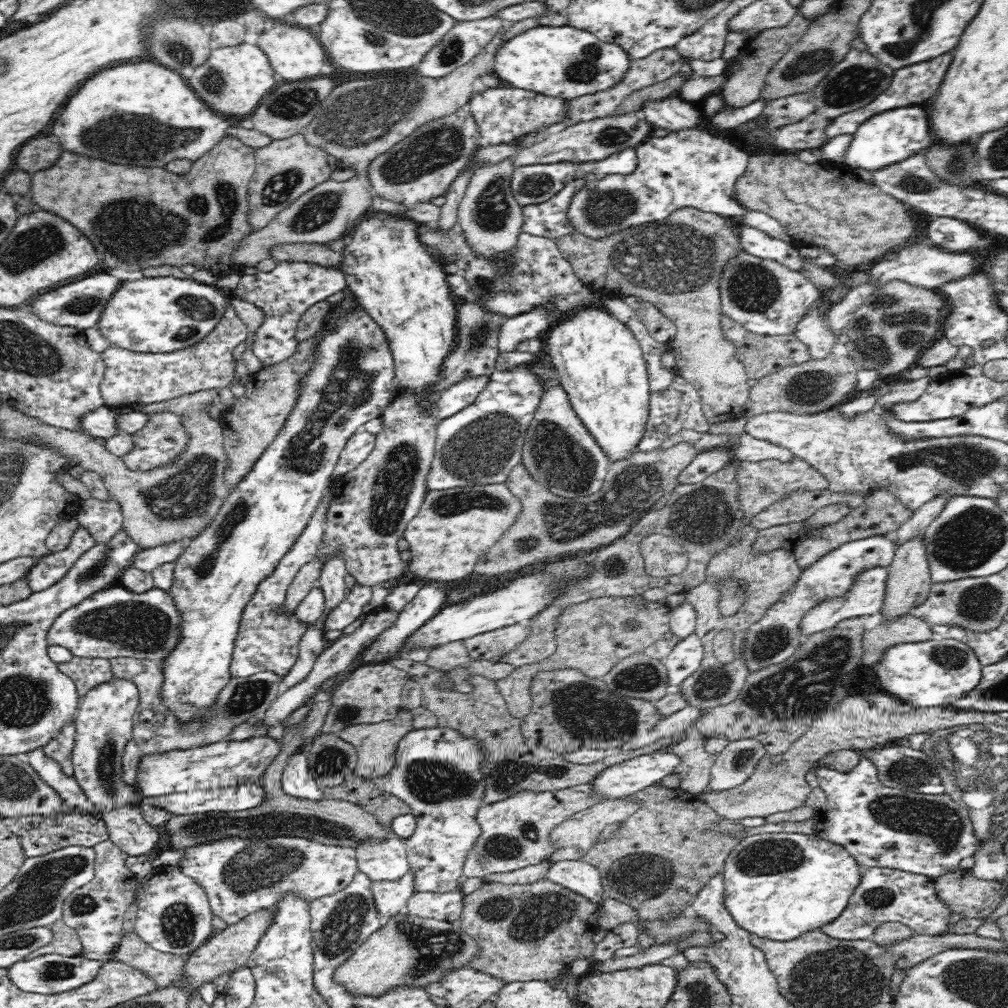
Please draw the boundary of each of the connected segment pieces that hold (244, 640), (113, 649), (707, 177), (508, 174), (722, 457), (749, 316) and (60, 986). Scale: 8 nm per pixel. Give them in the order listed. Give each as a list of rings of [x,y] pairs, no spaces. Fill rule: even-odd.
[[[335,478],[328,483],[303,534],[276,565],[276,570],[266,580],[260,582],[258,590],[254,592],[250,602],[244,606],[242,622],[238,628],[238,636],[234,640],[234,652],[232,652],[232,662],[230,662],[232,677],[250,677],[258,672],[274,672],[283,678],[296,664],[299,642],[306,632],[307,624],[300,621],[295,613],[284,613],[282,608],[286,602],[288,587],[295,579],[296,573],[305,564],[315,559],[320,544],[323,544],[327,512],[334,498],[330,493],[332,488],[335,488]]]
[[[114,584],[91,594],[80,604],[72,606],[56,616],[52,626],[47,630],[47,641],[49,646],[68,648],[74,656],[82,658],[102,657],[110,660],[114,657],[124,656],[160,662],[179,641],[180,617],[169,591],[153,588],[138,594]]]
[[[696,128],[688,130],[658,132],[656,131],[644,143],[635,147],[638,166],[630,174],[610,174],[601,180],[590,180],[585,188],[572,196],[568,208],[568,219],[576,227],[574,232],[599,239],[625,228],[659,221],[680,208],[692,207],[704,212],[738,220],[747,211],[736,200],[736,180],[746,174],[750,156],[740,147]]]
[[[508,157],[497,163],[482,163],[471,174],[468,188],[458,204],[457,222],[475,256],[489,259],[493,254],[509,251],[522,234],[522,205],[518,204],[510,186],[514,169],[512,157]]]
[[[716,447],[699,453],[688,467],[677,477],[679,484],[694,485],[702,482],[707,476],[719,472],[732,462],[733,451],[730,447]]]
[[[745,250],[738,252],[730,262],[724,266],[718,282],[722,314],[742,325],[746,330],[760,336],[794,335],[798,322],[812,312],[816,304],[822,302],[822,289],[816,287],[800,271],[793,271],[775,260],[758,258]]]
[[[61,954],[31,955],[24,960],[16,961],[16,964],[8,966],[8,977],[20,990],[41,995],[55,995],[61,992],[70,992],[74,988],[80,988],[96,978],[100,968],[106,964],[103,960],[62,956]]]

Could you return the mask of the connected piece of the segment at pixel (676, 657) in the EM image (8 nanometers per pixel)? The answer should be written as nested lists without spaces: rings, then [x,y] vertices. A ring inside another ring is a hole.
[[[696,633],[680,639],[672,652],[661,661],[668,671],[668,688],[677,689],[683,680],[699,670],[704,656],[703,642]]]

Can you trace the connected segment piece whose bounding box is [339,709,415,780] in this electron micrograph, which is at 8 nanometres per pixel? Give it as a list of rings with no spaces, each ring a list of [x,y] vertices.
[[[403,709],[399,710],[398,714],[390,720],[344,727],[344,730],[339,732],[340,737],[354,745],[357,752],[357,763],[352,773],[360,778],[370,778],[372,780],[378,778],[378,776],[386,776],[394,766],[395,752],[400,739],[414,729],[412,711]]]

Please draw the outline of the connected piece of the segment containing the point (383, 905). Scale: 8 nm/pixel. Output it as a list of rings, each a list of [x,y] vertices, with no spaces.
[[[408,872],[398,880],[373,882],[374,901],[384,922],[405,911],[409,899],[415,894],[415,874]]]

